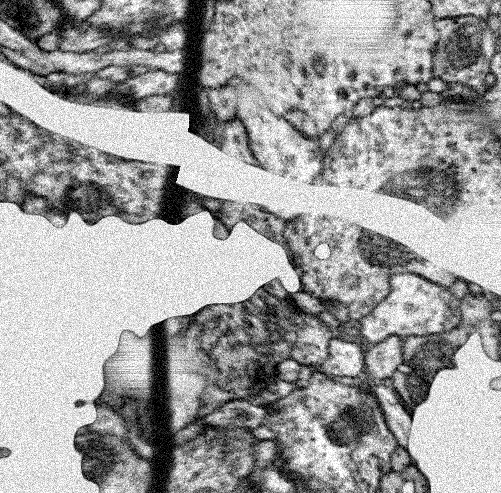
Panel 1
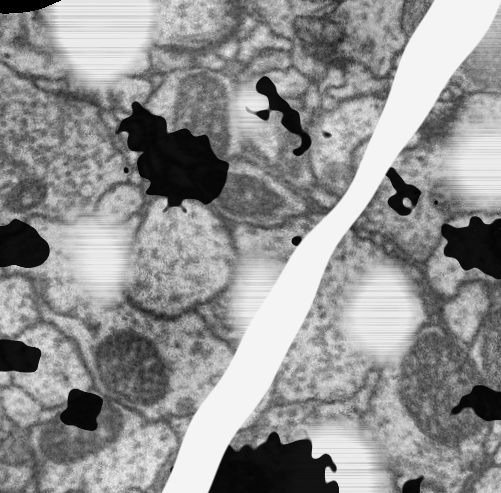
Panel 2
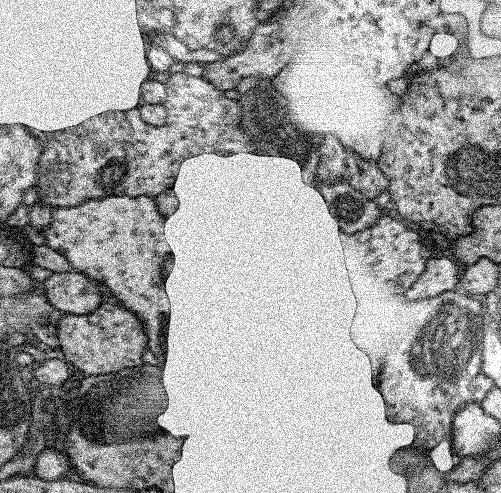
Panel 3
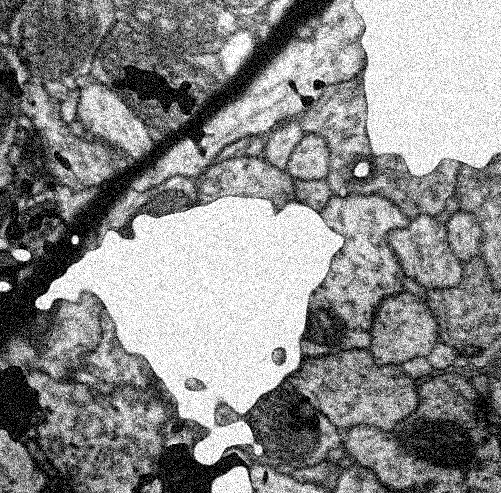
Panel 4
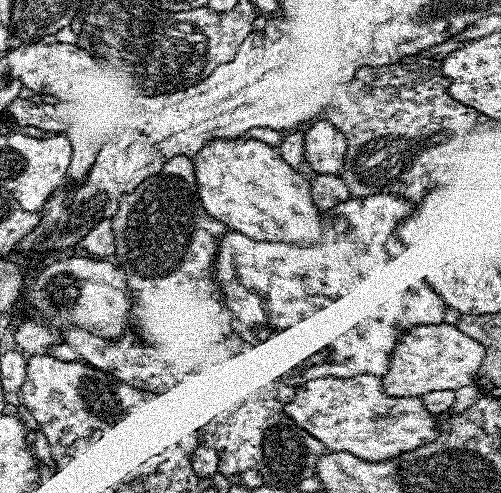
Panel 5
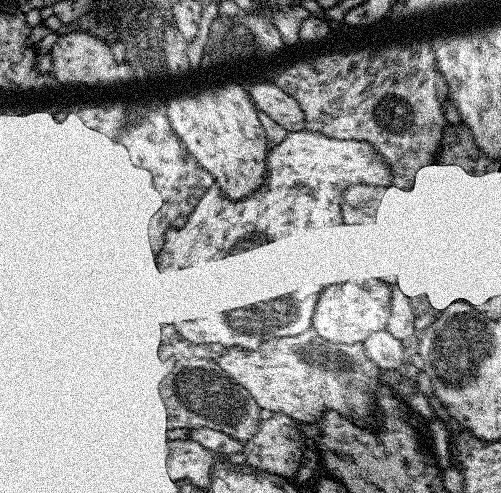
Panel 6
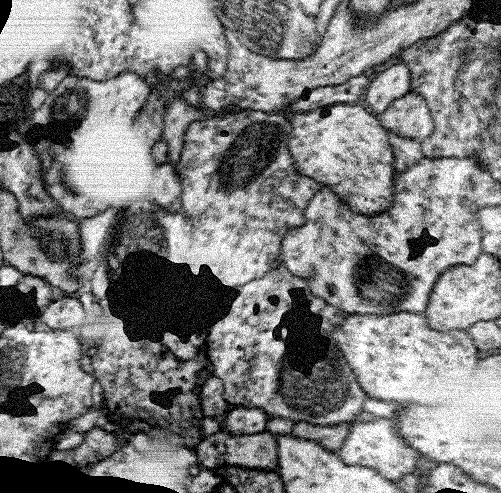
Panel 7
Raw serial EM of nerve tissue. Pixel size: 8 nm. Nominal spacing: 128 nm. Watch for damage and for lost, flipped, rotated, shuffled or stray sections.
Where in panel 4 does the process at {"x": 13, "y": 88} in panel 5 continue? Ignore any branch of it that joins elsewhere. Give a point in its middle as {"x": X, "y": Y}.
{"x": 69, "y": 111}

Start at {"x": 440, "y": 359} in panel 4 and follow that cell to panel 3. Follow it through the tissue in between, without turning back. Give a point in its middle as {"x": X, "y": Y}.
{"x": 41, "y": 318}

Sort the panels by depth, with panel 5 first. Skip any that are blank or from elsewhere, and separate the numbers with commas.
5, 4, 7, 6, 2, 3, 1

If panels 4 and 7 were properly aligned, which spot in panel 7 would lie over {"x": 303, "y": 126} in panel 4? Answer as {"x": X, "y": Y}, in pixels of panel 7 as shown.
{"x": 404, "y": 79}

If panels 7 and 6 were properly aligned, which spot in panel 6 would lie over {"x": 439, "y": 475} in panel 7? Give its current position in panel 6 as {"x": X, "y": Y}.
{"x": 326, "y": 489}

